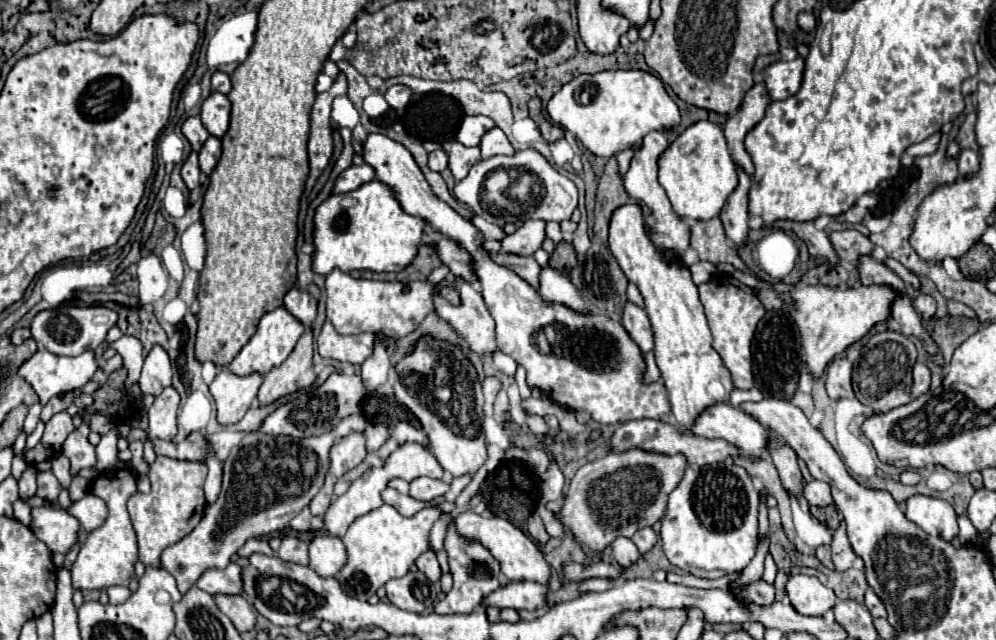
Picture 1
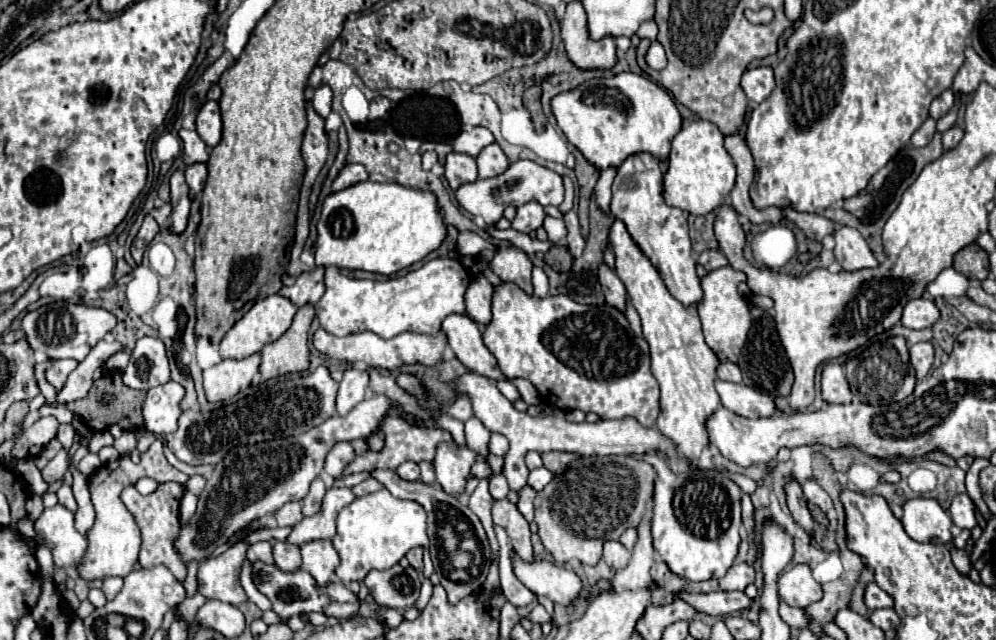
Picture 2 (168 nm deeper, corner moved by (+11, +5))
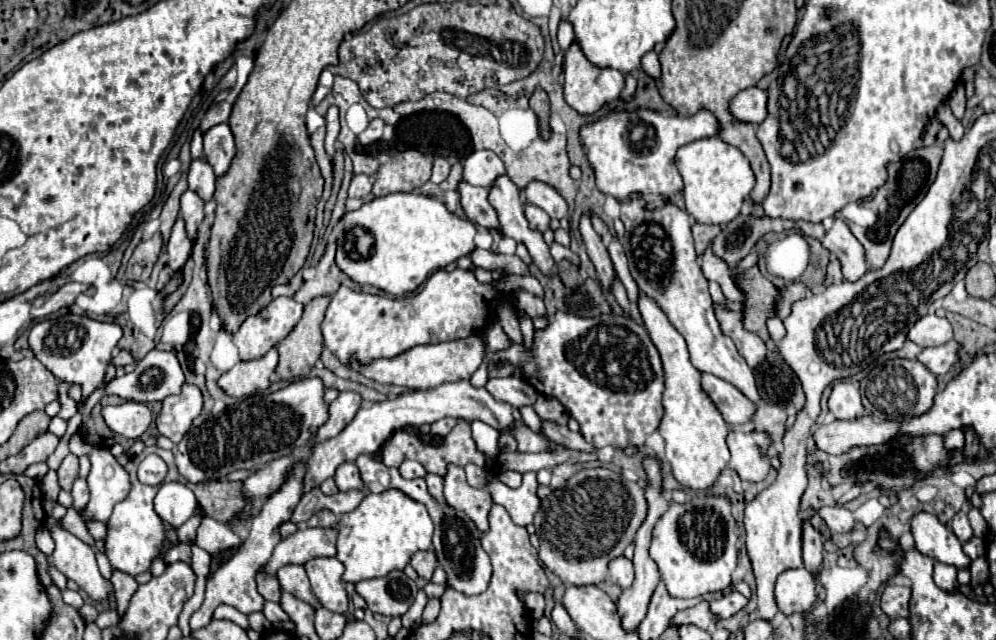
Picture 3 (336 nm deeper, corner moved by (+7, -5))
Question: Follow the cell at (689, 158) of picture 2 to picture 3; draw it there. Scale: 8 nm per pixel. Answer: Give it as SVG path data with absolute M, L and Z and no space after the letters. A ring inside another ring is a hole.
M718 136L682 146L676 154L676 168L684 178L686 212L700 224L726 224L740 214L740 208L754 188L754 172L746 156L722 142Z

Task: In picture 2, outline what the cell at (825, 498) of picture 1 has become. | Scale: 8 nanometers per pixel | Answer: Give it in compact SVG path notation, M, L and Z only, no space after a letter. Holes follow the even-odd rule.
M806 480L806 482L802 484L802 492L804 492L806 500L810 500L812 504L816 504L816 506L822 508L824 512L828 512L830 508L834 508L830 496L820 488L818 482L814 482L814 480Z

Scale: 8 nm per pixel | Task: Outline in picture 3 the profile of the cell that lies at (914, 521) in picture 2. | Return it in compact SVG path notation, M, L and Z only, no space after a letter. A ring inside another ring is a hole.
M920 512L912 518L912 536L916 542L916 548L938 562L956 566L956 568L968 568L970 558L962 550L962 542L956 538L956 534L942 524L936 516Z

